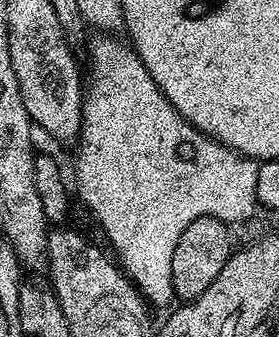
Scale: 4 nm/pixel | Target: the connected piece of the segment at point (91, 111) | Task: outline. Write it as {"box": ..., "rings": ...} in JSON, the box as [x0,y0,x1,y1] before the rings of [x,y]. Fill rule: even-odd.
{"box":[74,39,260,304],"rings":[[[98,39],[89,44],[88,52],[90,51],[90,79],[88,75],[88,82],[85,84],[84,87],[84,94],[82,96],[82,129],[78,132],[78,137],[76,140],[76,146],[78,146],[78,156],[74,159],[74,179],[76,182],[78,182],[78,191],[76,187],[76,195],[78,198],[78,195],[80,198],[82,198],[82,203],[84,206],[87,207],[88,210],[91,211],[92,214],[94,214],[94,219],[96,222],[99,223],[100,226],[102,226],[102,231],[104,234],[106,234],[106,239],[108,242],[111,243],[112,246],[114,246],[114,251],[116,254],[118,254],[118,257],[116,256],[117,262],[120,264],[120,267],[122,271],[126,273],[126,275],[129,276],[129,279],[131,282],[135,285],[135,287],[138,288],[138,290],[142,293],[143,296],[151,304],[154,303],[166,303],[169,301],[169,299],[172,299],[172,296],[174,295],[174,287],[170,283],[170,270],[172,269],[172,253],[176,249],[176,241],[180,241],[180,233],[184,233],[184,229],[186,228],[187,223],[191,223],[192,221],[196,221],[196,217],[200,217],[201,215],[211,215],[212,217],[216,217],[217,219],[225,221],[227,224],[235,225],[234,223],[238,223],[241,221],[241,219],[246,219],[249,217],[250,214],[253,213],[254,210],[259,210],[260,204],[258,202],[258,198],[256,197],[256,177],[258,176],[258,169],[259,164],[255,162],[255,160],[250,159],[246,155],[240,154],[238,151],[232,150],[230,147],[225,147],[223,143],[218,143],[218,151],[222,151],[222,155],[194,155],[194,149],[190,147],[190,130],[194,128],[192,124],[190,124],[189,121],[187,121],[183,115],[180,114],[178,110],[175,109],[173,105],[170,104],[168,101],[168,97],[164,97],[164,93],[160,90],[160,88],[156,85],[156,81],[152,81],[152,77],[148,73],[148,69],[144,69],[144,65],[139,61],[138,55],[135,53],[133,47],[127,45],[125,42],[122,43],[118,39]],[[162,159],[194,159],[194,171],[196,171],[196,179],[188,185],[188,187],[184,187],[184,189],[180,189],[180,193],[178,193],[178,211],[174,211],[174,219],[158,219],[158,215],[162,215],[162,211],[158,211],[158,207],[166,207],[166,179],[162,179]]]}

